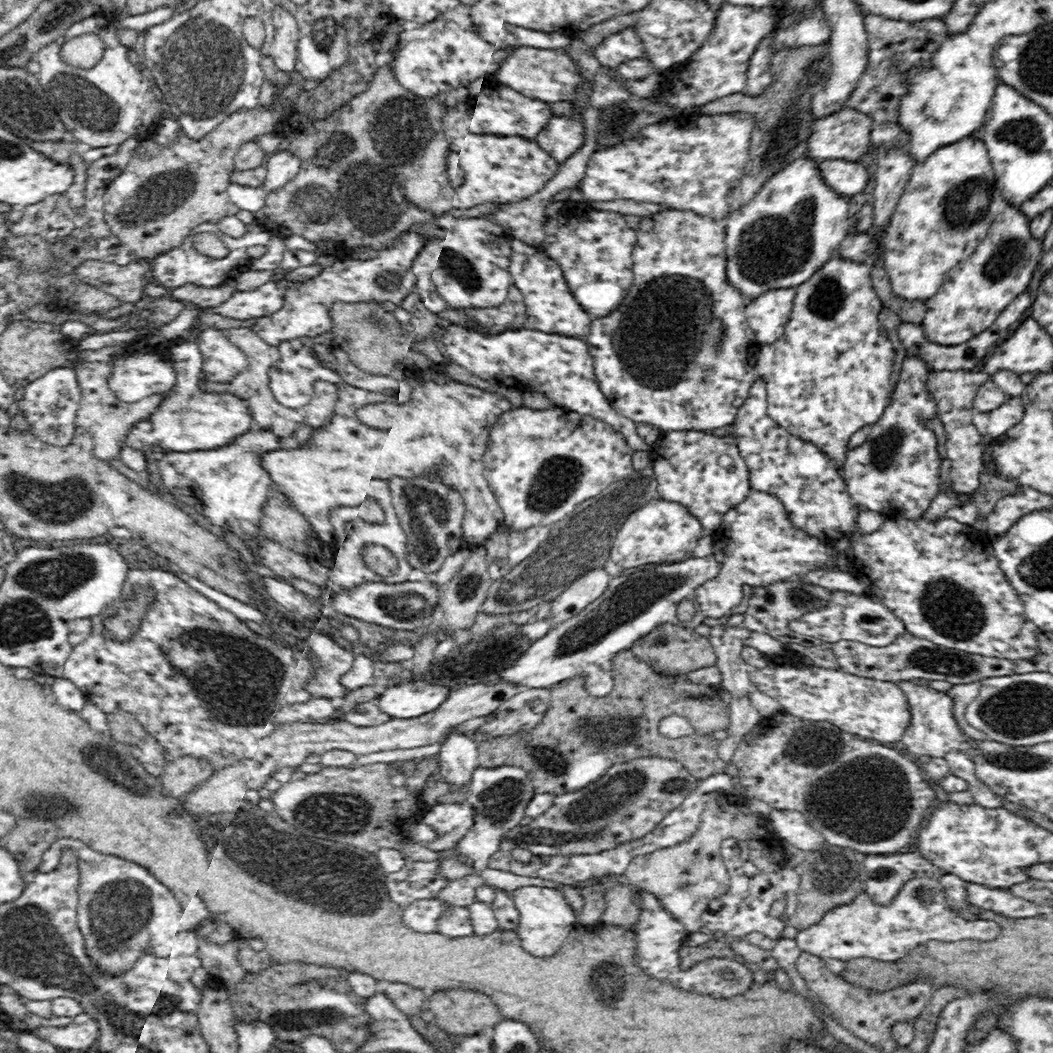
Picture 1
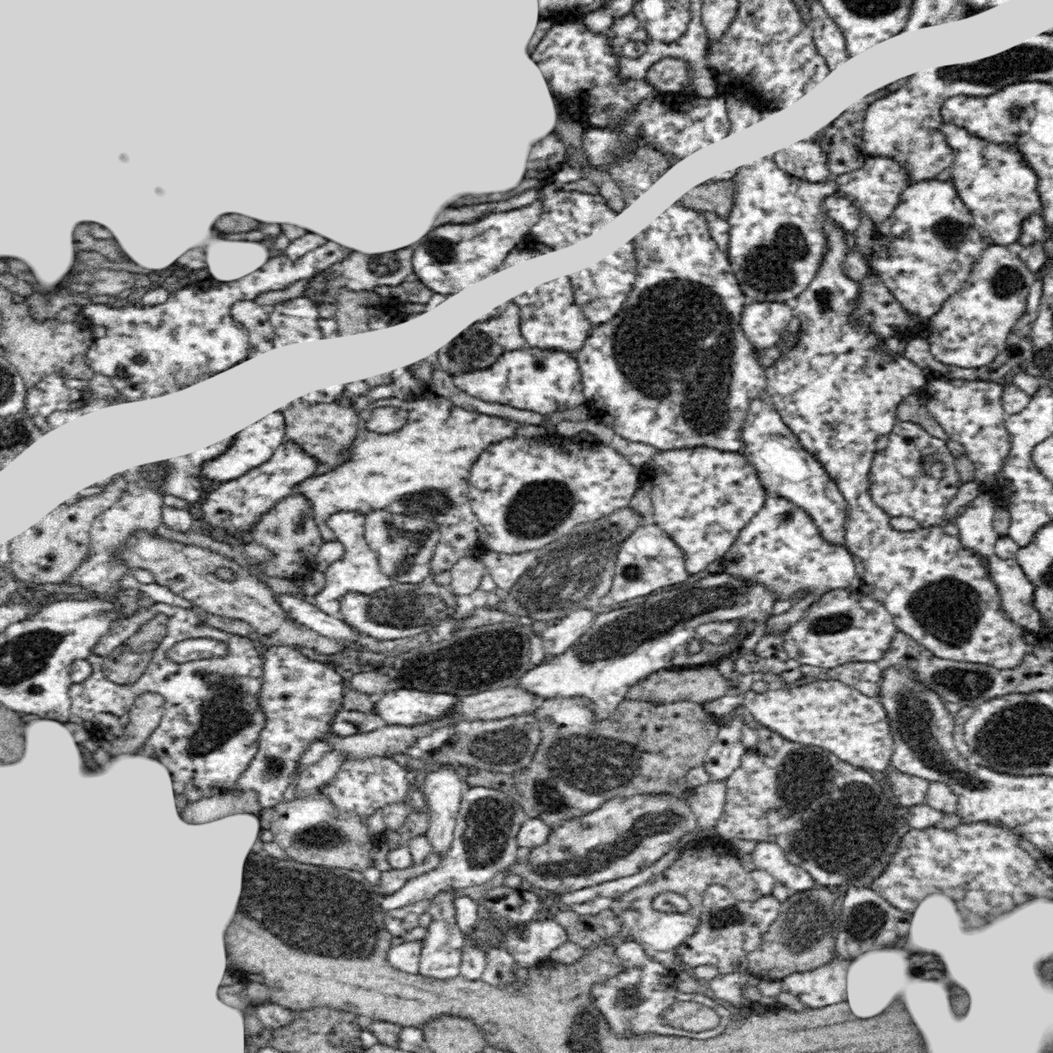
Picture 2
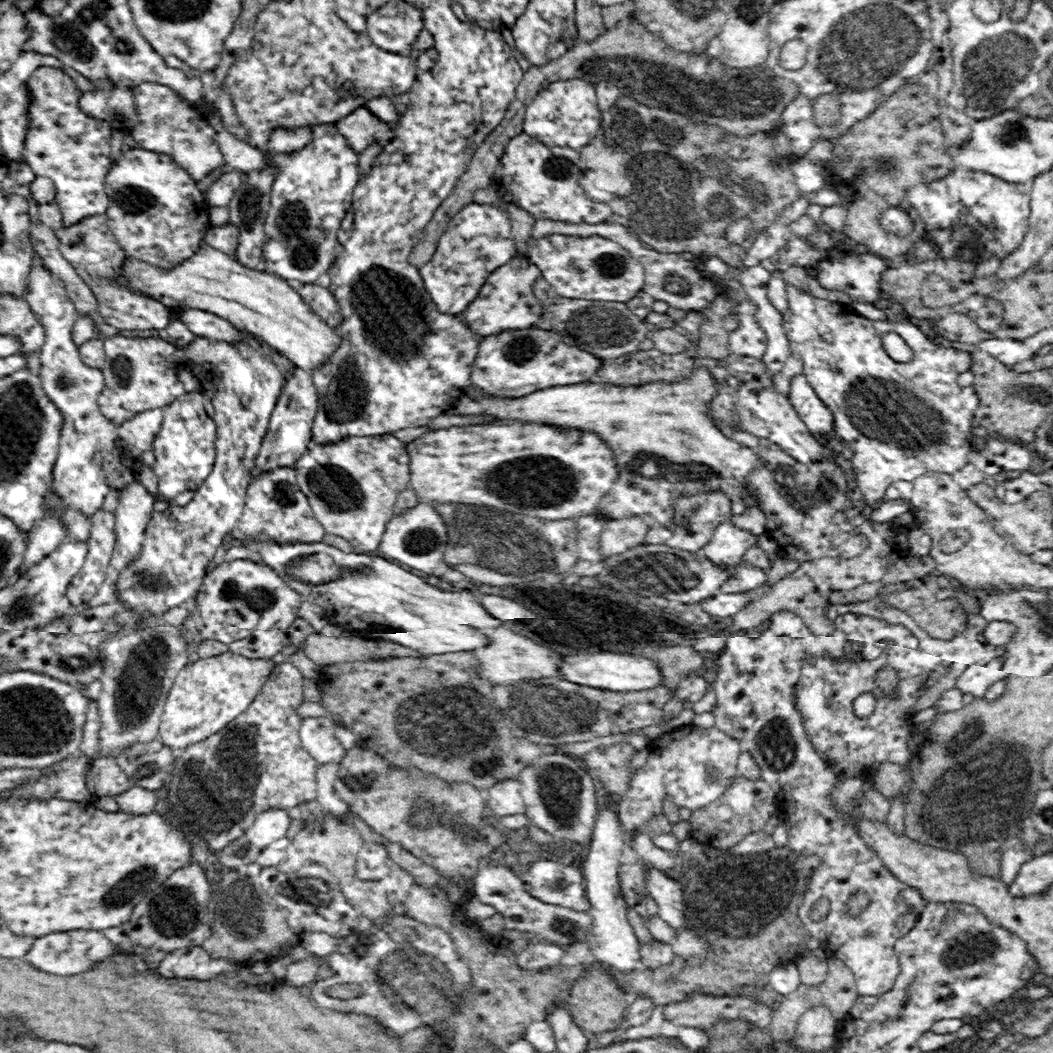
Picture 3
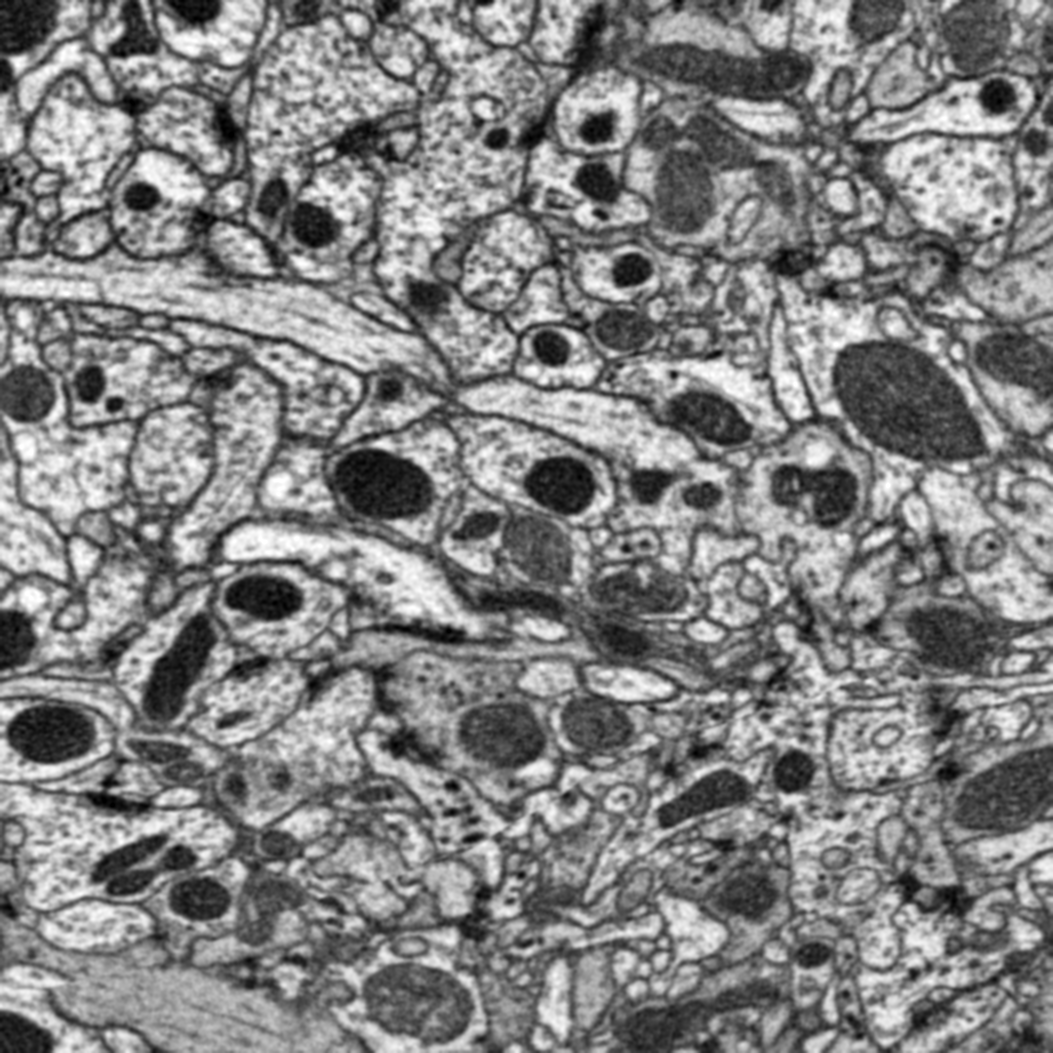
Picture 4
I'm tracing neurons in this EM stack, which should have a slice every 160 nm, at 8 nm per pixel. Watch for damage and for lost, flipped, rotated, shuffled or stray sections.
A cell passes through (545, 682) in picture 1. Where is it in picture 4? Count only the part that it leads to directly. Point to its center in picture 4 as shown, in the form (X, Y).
(411, 590)

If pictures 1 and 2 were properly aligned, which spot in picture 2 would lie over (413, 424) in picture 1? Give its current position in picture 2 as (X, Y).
(406, 453)

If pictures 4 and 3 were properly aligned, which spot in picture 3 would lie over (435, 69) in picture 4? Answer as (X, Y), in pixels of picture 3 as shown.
(426, 45)

